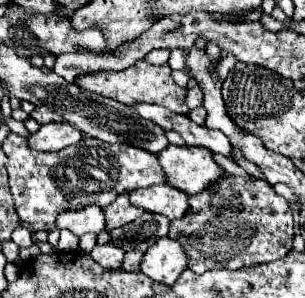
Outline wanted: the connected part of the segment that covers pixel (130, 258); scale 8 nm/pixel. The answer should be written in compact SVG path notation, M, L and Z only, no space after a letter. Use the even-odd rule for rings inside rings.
M129 251L129 253L125 253L125 259L123 259L123 271L139 271L141 257L143 257L141 251Z

